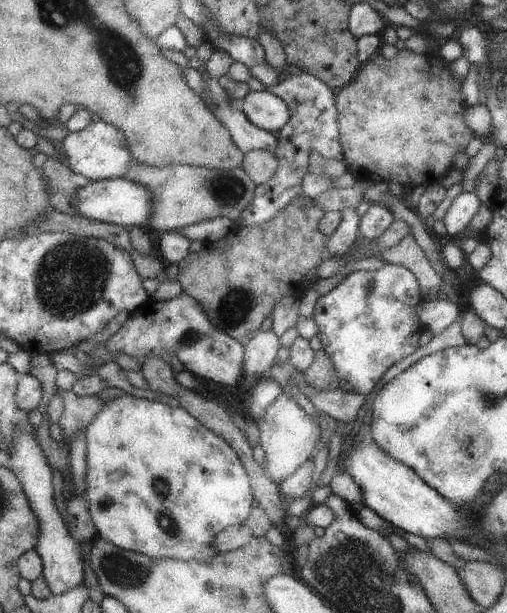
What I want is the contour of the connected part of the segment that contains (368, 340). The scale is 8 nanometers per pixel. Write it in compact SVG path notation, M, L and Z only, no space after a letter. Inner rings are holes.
M386 263L378 270L352 272L327 294L317 299L313 308L313 319L318 326L317 336L323 350L334 364L340 388L367 396L389 367L419 348L418 340L426 327L415 311L417 305L428 297L429 295L420 293L417 277L412 271L398 264Z

